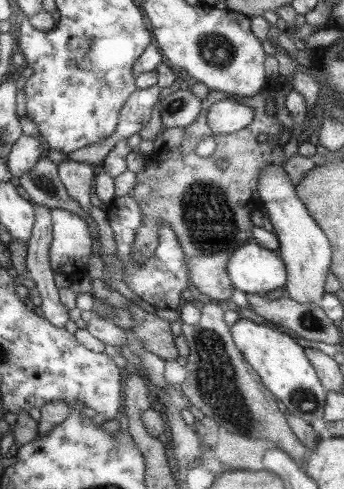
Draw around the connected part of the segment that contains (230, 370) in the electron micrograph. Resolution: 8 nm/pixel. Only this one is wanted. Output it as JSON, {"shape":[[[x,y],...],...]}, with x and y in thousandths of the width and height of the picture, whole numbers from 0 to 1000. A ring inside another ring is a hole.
{"shape":[[[596,611],[578,661],[526,663],[529,685],[549,706],[532,806],[590,847],[613,851],[634,871],[672,867],[680,879],[695,879],[695,888],[782,898],[884,957],[892,949],[892,941],[881,937],[887,912],[849,879],[846,867],[823,855],[799,810],[767,787],[756,765],[735,757],[709,724],[689,712],[674,691],[674,675],[654,663],[651,642],[637,616]]]}

